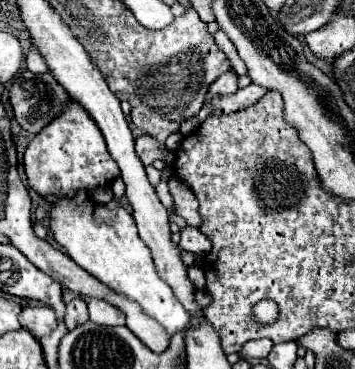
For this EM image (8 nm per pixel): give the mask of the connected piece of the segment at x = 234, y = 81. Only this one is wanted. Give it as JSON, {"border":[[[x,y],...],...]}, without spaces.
{"border":[[[230,69],[228,73],[220,75],[220,77],[212,83],[208,95],[210,95],[210,97],[212,97],[212,95],[228,95],[228,93],[234,93],[236,89],[238,89],[238,75],[236,75],[234,69]]]}

